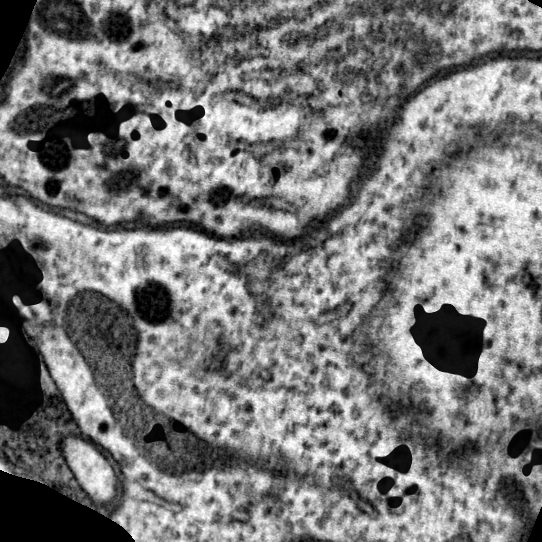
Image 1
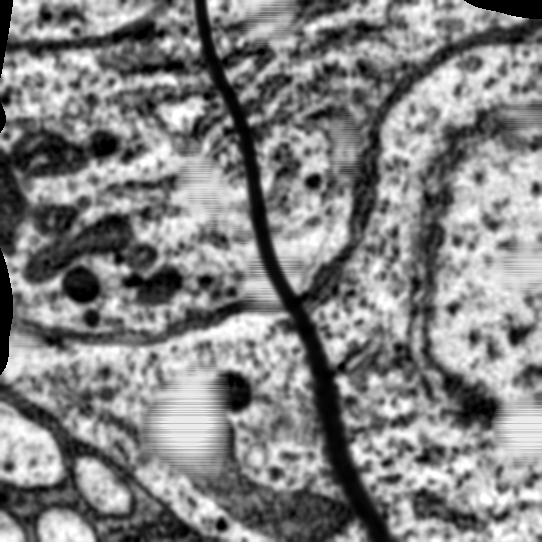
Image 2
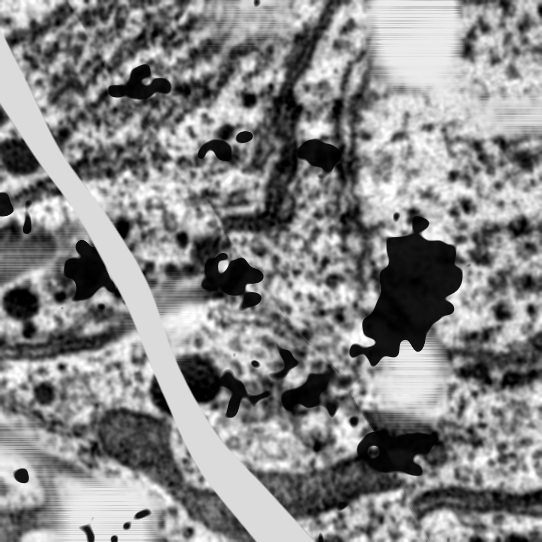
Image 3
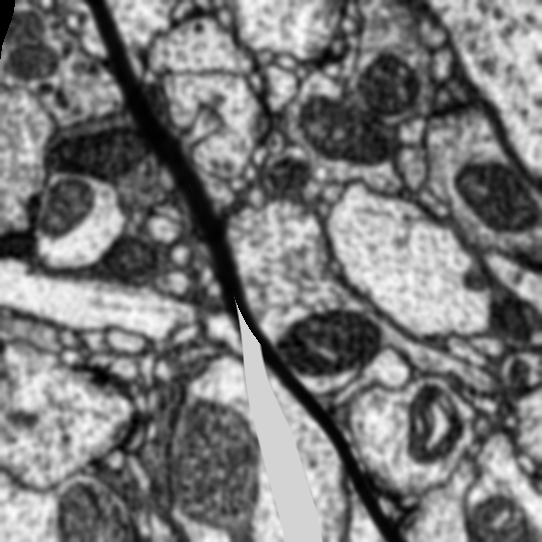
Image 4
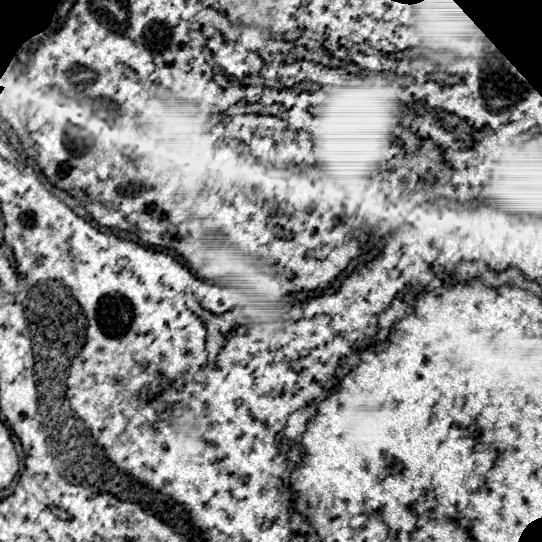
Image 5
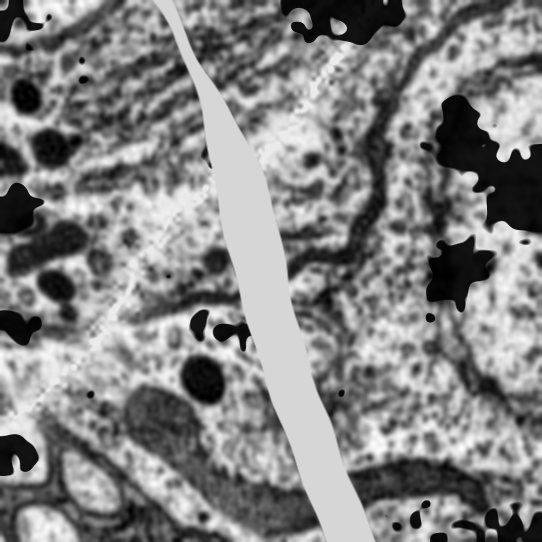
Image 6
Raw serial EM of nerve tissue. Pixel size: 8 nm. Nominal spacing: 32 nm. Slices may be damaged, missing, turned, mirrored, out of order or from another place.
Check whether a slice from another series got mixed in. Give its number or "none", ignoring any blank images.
4

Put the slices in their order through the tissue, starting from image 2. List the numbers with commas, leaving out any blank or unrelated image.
2, 1, 5, 6, 3

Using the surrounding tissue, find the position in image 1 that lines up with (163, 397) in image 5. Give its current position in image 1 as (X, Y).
(228, 360)

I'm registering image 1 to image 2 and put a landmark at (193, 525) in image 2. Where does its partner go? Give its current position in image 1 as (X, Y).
(78, 417)

